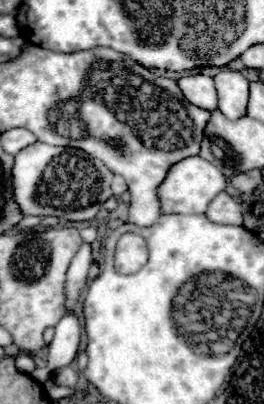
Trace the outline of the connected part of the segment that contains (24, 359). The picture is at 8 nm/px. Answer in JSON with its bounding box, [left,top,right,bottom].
[16,353,36,375]

